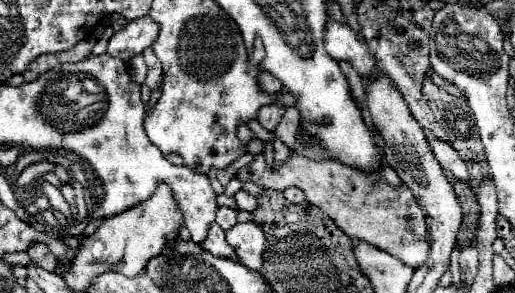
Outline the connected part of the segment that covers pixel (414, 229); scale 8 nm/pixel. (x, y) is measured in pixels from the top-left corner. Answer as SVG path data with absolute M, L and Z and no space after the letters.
M292 152L280 166L268 166L264 160L264 154L256 154L250 164L238 170L236 180L240 182L254 182L262 188L274 188L284 190L290 184L304 190L310 204L324 210L340 230L346 230L350 238L364 240L394 258L402 260L404 264L418 268L426 262L430 254L430 234L426 226L426 216L420 210L416 198L408 190L408 186L392 188L384 178L378 182L372 180L366 174L360 174L358 170L352 170L350 166L344 166L334 160L312 160L306 156L300 156Z

